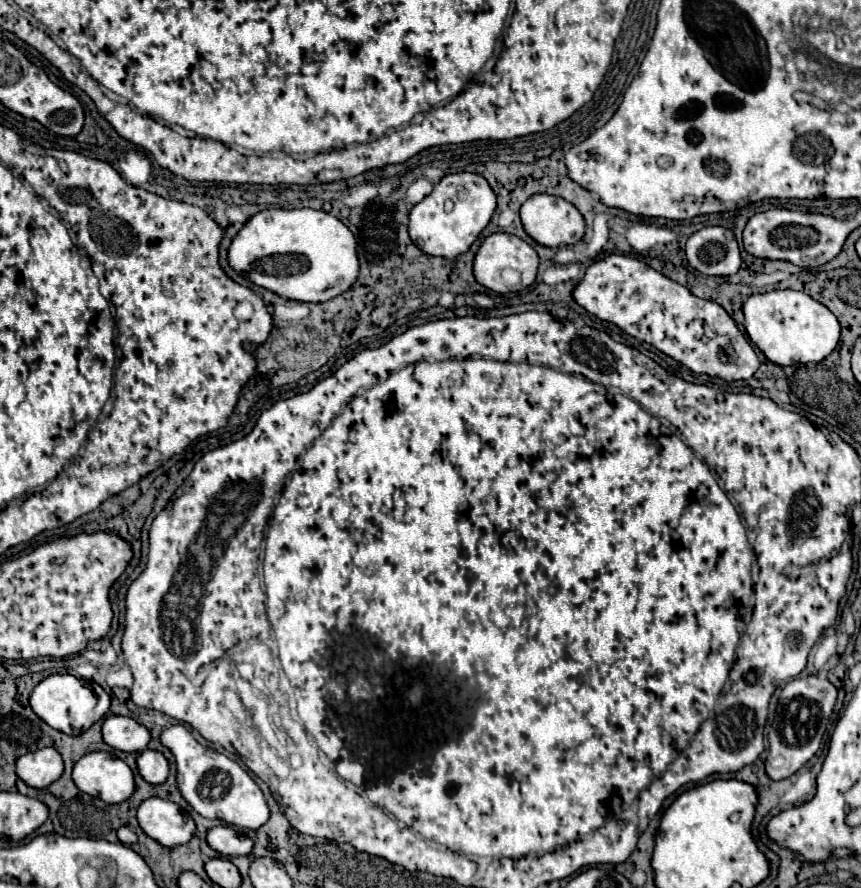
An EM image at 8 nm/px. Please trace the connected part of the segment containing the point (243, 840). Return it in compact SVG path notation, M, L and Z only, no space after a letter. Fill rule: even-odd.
M212 827L206 835L208 845L218 851L224 857L236 857L236 855L250 855L252 851L252 839L244 833L236 833L232 827Z

